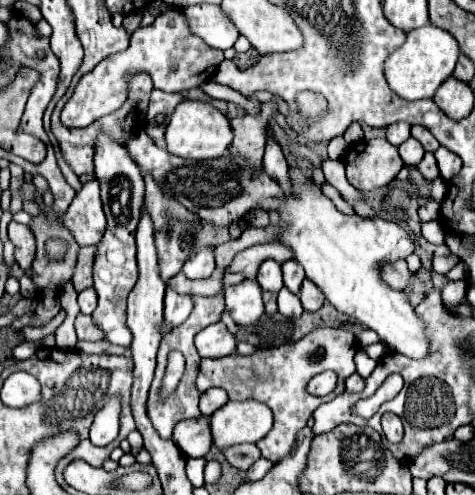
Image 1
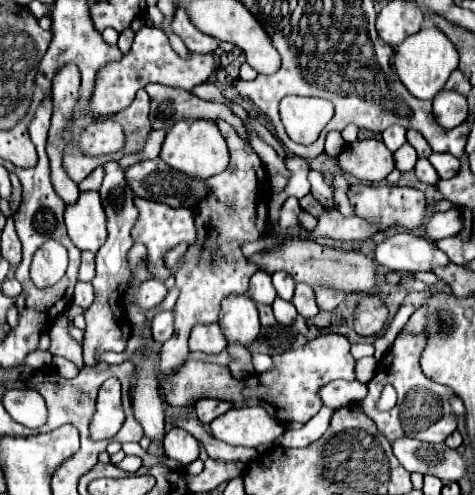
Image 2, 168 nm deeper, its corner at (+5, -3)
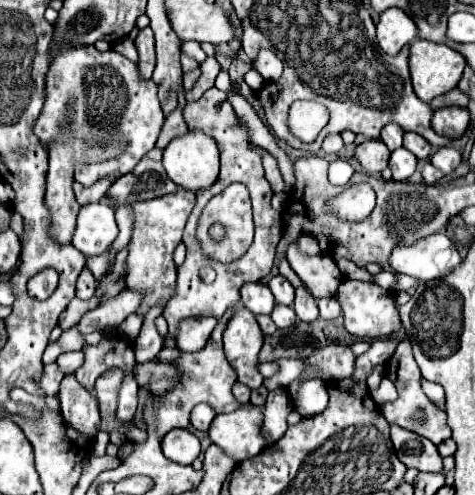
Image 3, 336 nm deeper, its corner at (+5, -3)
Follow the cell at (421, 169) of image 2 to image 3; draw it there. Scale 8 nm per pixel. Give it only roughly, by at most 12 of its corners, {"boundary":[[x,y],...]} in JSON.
{"boundary":[[425,161],[421,175],[427,185],[435,185],[443,177],[429,161]]}

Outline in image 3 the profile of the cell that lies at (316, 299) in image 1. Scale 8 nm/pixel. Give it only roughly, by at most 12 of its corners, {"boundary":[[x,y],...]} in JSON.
{"boundary":[[299,287],[293,309],[297,317],[311,323],[319,317],[317,299]]}

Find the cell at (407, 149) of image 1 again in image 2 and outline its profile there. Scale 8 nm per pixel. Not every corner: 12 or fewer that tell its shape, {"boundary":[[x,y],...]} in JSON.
{"boundary":[[409,143],[393,153],[401,173],[411,171],[417,153]]}

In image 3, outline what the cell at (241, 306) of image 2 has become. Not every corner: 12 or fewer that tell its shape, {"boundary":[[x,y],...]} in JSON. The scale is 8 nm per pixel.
{"boundary":[[237,307],[223,331],[225,357],[241,383],[259,389],[263,331]]}

